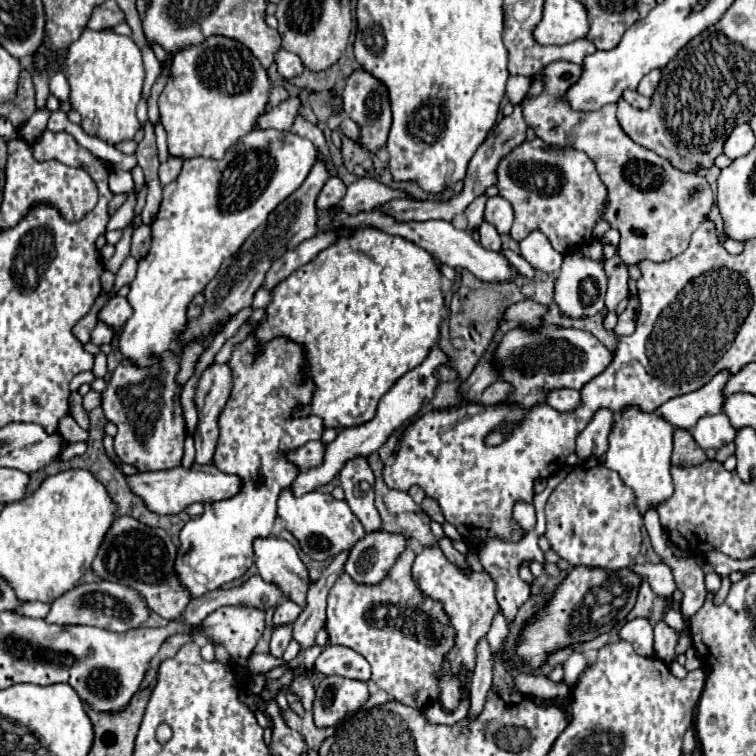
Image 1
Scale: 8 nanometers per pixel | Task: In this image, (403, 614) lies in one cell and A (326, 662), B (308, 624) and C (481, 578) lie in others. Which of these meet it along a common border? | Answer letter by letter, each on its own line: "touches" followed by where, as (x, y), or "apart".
A: touches (357, 653)
B: touches (327, 598)
C: touches (445, 615)

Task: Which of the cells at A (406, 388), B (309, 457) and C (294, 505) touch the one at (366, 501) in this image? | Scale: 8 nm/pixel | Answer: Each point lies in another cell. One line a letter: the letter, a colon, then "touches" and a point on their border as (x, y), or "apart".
A: touches (350, 459)
B: apart
C: touches (355, 515)

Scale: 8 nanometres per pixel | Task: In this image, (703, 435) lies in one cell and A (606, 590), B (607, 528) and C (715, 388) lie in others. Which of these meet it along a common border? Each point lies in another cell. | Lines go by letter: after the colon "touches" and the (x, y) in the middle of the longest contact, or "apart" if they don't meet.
A: apart
B: apart
C: touches (702, 417)

